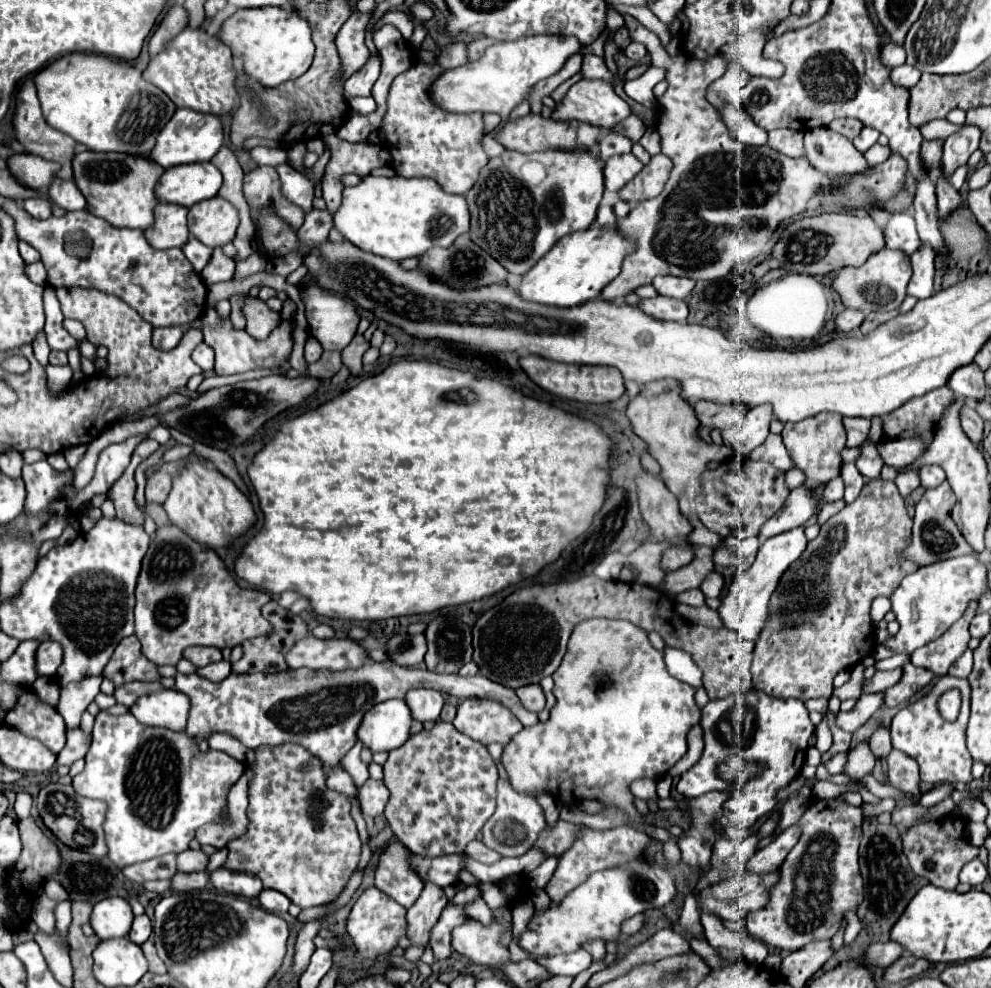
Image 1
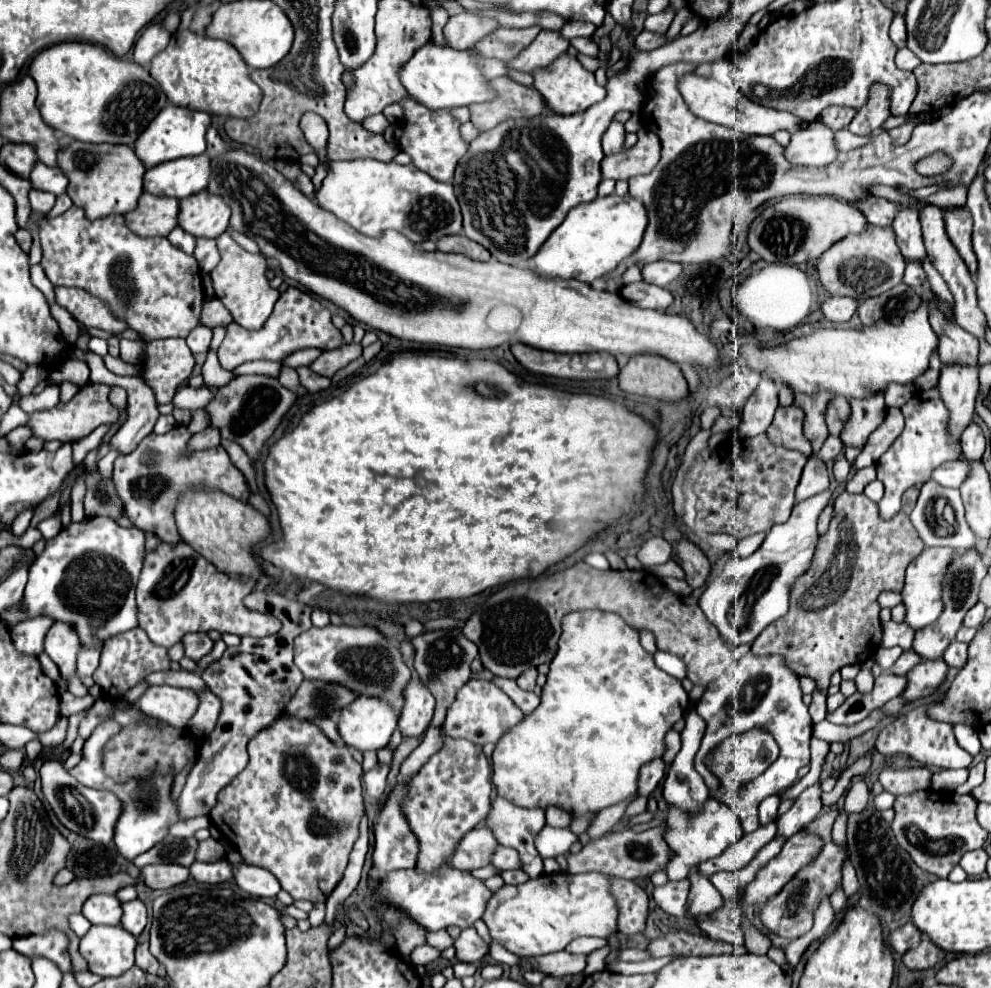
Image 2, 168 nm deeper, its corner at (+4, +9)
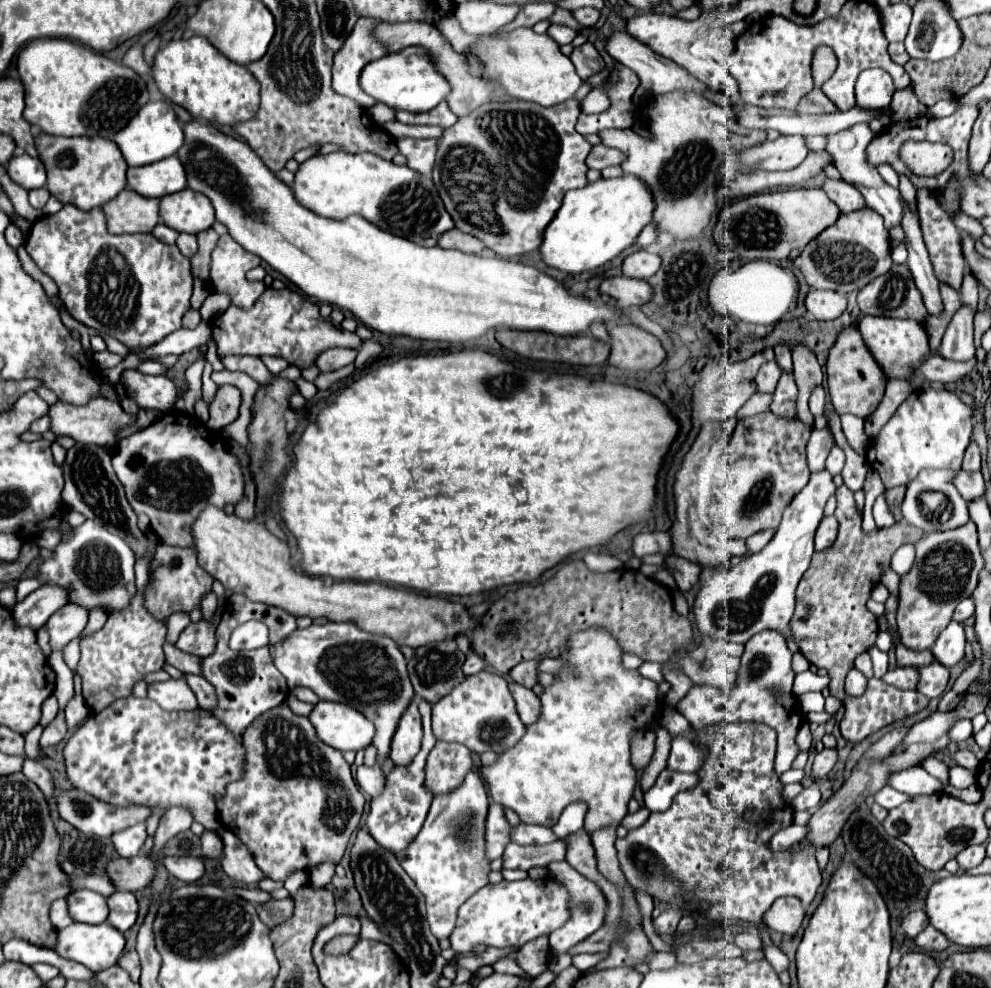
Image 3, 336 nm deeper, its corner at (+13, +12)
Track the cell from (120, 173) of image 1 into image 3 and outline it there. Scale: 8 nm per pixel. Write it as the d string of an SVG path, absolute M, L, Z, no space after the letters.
M40 133L36 137L38 157L46 167L46 185L50 195L54 195L64 205L76 205L82 211L102 207L106 201L114 199L122 189L126 189L126 161L118 145L110 139L100 137L54 137Z

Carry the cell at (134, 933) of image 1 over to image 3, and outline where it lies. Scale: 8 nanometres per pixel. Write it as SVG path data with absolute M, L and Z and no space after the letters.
M116 891L108 897L108 923L112 927L116 927L118 931L126 931L136 923L138 917L138 901L134 897L134 893L122 893Z

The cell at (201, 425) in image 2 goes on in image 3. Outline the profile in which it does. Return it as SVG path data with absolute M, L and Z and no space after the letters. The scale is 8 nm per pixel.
M206 361L203 375L202 375L202 392L203 392L203 399L207 404L213 399L218 386L215 384L211 377L211 373L213 372L212 366L209 362Z

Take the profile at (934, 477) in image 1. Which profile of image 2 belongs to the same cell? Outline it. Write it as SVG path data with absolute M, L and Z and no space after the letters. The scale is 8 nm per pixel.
M945 462L937 470L933 470L931 478L941 486L959 488L959 484L967 478L967 474L969 474L969 466L965 462Z

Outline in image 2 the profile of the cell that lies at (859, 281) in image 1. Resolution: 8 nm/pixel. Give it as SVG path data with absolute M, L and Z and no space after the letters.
M867 226L863 234L859 236L851 234L841 242L833 244L817 264L819 280L831 296L849 296L855 298L857 302L863 302L865 298L873 298L891 290L903 280L903 272L905 258L899 252L899 246L895 244L893 228L877 226Z

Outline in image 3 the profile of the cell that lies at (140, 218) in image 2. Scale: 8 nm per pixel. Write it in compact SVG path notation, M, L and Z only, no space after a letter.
M132 189L120 191L102 211L106 215L108 233L150 233L158 223L160 199L148 199Z

